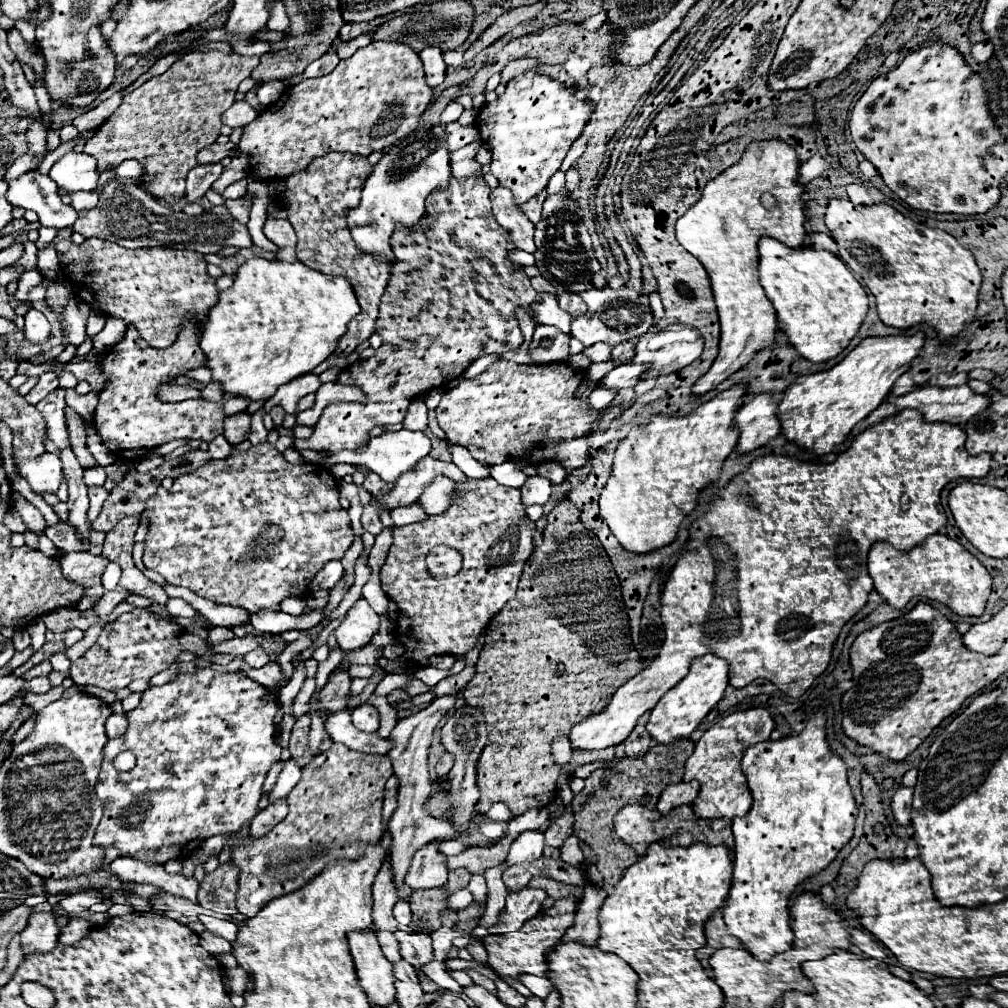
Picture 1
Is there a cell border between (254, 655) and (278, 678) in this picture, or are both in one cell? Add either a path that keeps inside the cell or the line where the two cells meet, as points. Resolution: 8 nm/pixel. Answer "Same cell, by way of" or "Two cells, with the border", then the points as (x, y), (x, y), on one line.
Two cells, with the border (242, 661), (245, 661), (247, 663), (247, 666), (250, 666), (252, 669), (264, 668), (270, 661)

